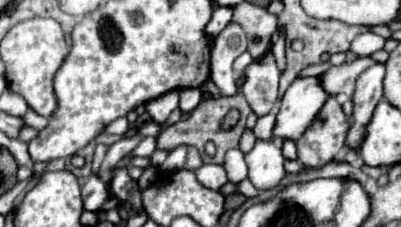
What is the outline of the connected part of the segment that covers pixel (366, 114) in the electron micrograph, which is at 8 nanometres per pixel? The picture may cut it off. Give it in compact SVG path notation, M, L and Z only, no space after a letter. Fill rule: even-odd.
M375 63L359 75L357 89L353 95L353 127L349 129L347 145L355 145L359 149L359 141L363 141L363 125L367 125L375 105L383 99L383 77L383 63Z

